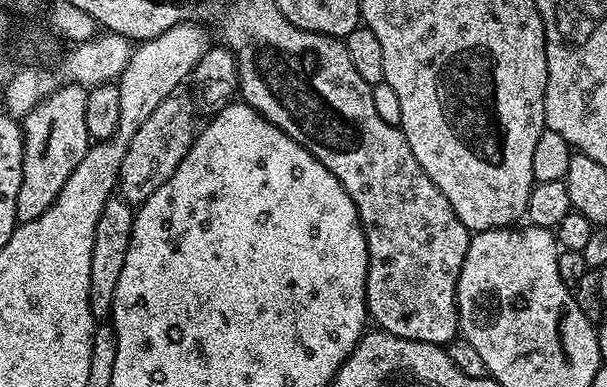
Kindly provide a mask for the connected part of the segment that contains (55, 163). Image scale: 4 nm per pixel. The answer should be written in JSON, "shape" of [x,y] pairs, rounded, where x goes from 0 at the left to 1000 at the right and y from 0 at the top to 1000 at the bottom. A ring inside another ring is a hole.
{"shape":[[[110,214],[92,225],[77,256],[68,258],[35,313],[38,333],[38,444],[35,491],[28,496],[26,579],[61,571],[87,519],[94,499],[107,488],[107,468],[140,406],[147,351],[140,333],[140,261],[145,227]]]}

